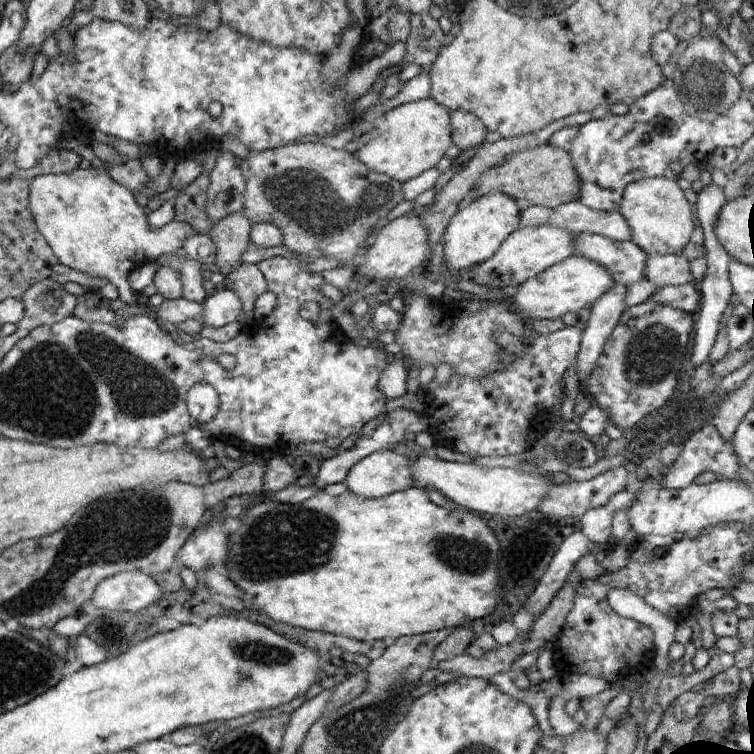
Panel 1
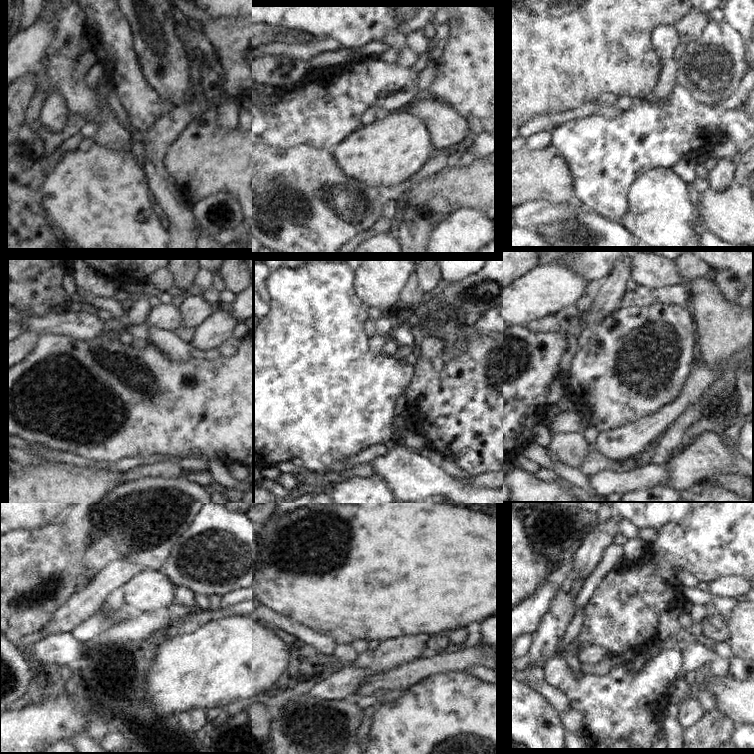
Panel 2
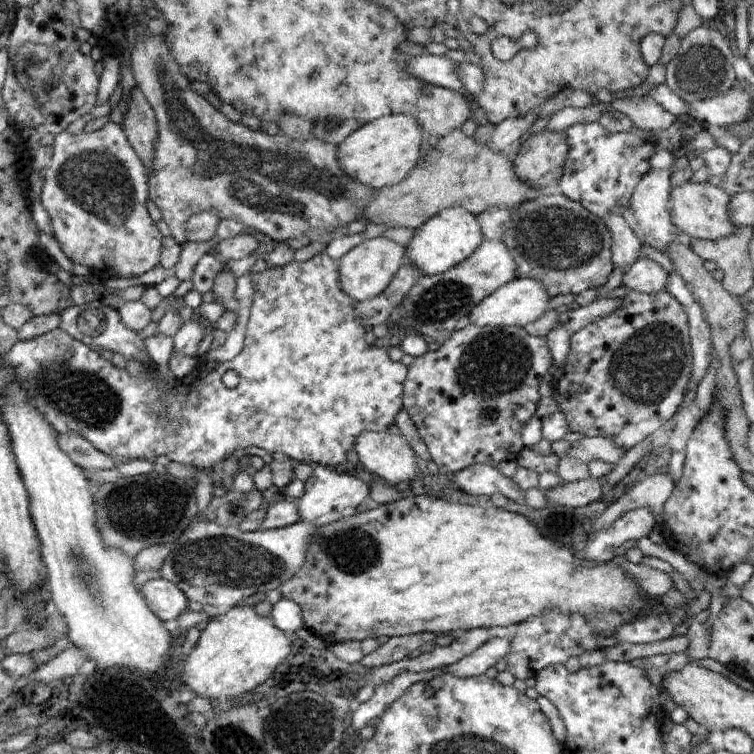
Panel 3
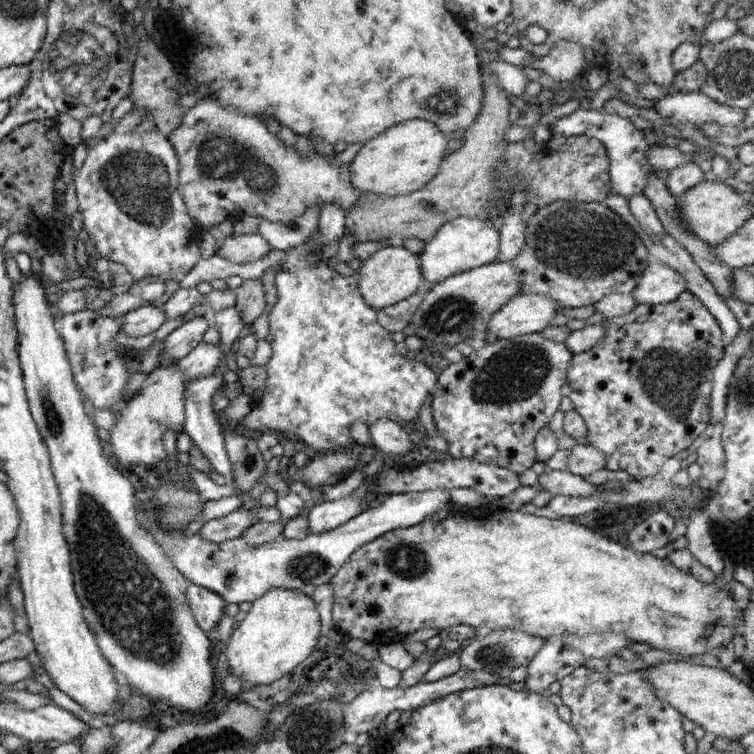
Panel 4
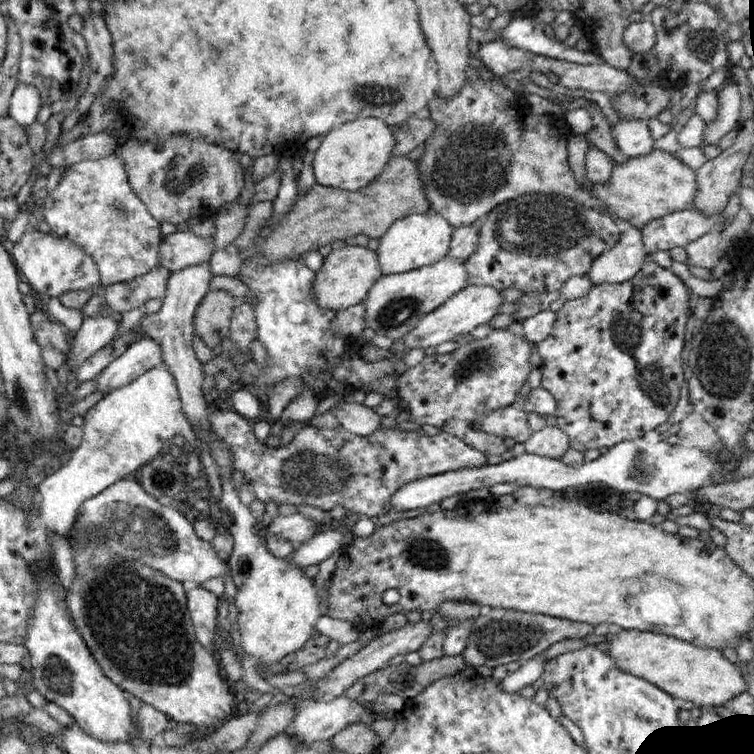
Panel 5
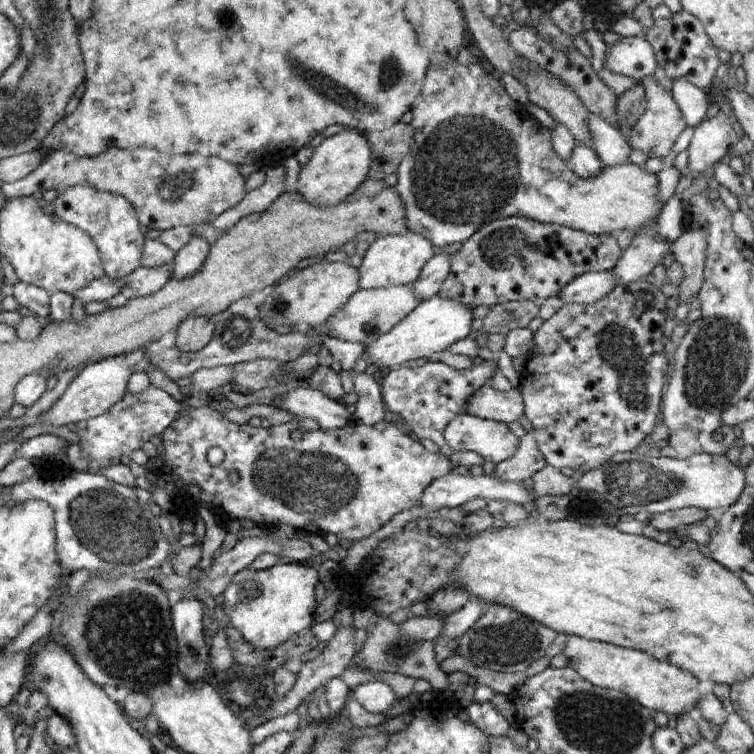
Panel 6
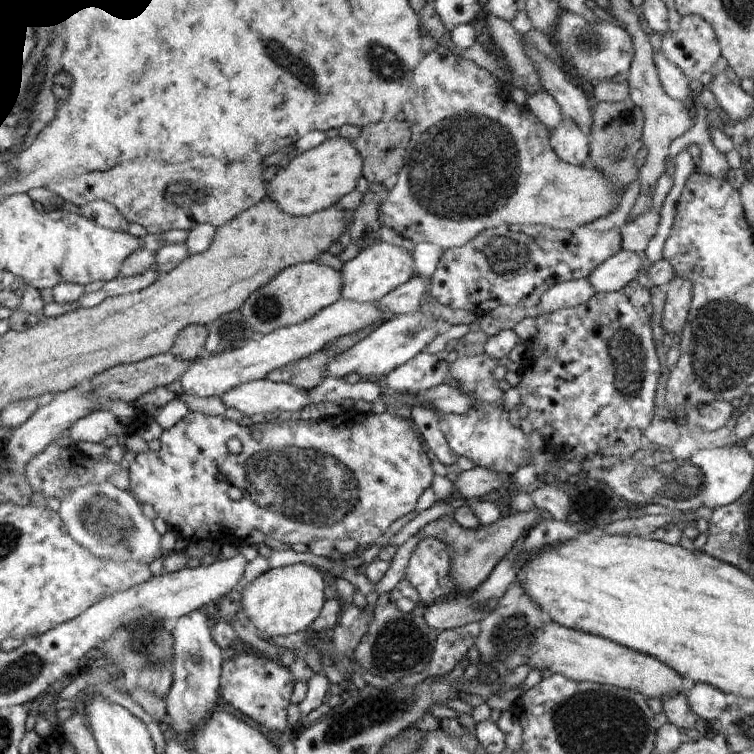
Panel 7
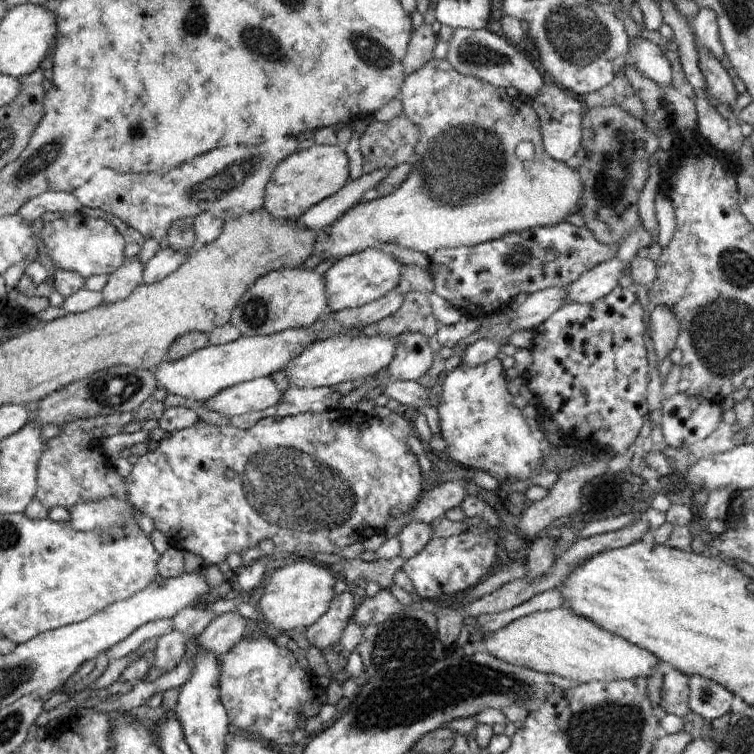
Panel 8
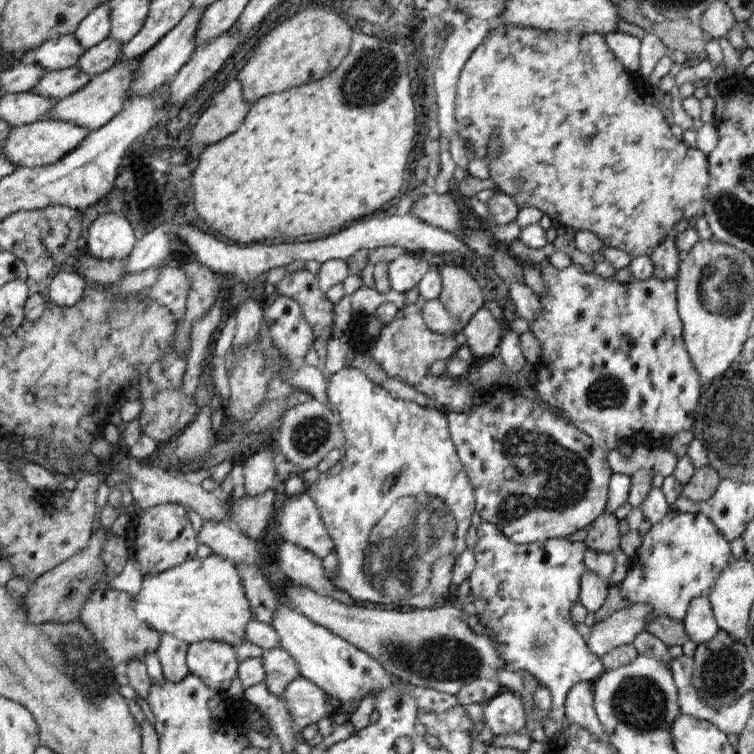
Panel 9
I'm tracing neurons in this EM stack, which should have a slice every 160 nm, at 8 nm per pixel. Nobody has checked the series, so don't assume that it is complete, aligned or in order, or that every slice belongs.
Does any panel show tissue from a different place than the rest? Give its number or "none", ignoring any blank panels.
9

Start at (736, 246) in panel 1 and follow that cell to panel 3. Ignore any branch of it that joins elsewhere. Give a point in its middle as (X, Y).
(699, 210)

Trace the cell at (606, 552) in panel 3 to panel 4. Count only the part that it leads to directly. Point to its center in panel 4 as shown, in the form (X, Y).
(651, 536)

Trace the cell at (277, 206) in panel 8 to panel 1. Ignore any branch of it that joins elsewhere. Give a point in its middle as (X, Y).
(405, 142)

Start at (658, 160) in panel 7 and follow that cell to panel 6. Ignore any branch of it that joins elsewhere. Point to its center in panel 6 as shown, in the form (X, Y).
(661, 123)

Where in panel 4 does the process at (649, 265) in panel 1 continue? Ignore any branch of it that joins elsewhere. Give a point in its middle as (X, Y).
(659, 285)

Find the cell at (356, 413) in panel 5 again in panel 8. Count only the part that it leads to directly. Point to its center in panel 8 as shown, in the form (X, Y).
(260, 394)

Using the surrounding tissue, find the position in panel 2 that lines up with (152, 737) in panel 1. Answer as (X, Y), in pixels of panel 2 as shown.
(153, 735)

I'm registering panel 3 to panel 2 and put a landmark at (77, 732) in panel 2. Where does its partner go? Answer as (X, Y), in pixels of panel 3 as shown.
(76, 734)

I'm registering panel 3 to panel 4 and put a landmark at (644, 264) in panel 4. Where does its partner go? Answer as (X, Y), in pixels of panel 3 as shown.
(609, 258)

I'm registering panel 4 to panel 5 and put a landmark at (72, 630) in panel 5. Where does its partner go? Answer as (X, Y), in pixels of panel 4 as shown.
(80, 624)

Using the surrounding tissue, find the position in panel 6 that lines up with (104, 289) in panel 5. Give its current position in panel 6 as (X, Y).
(96, 289)

